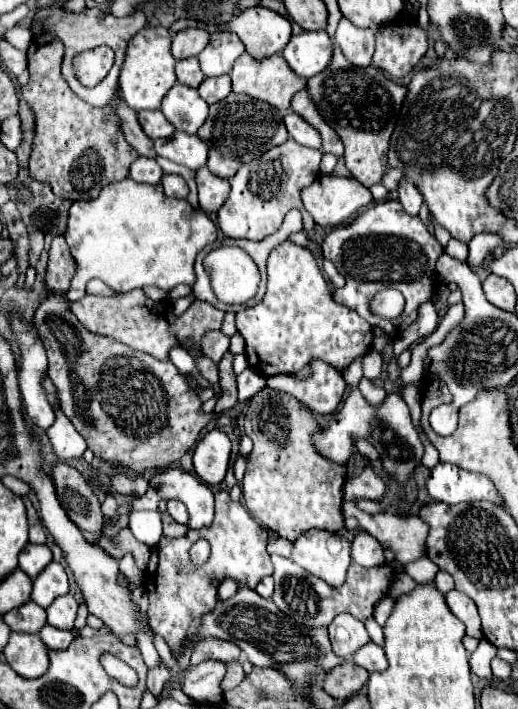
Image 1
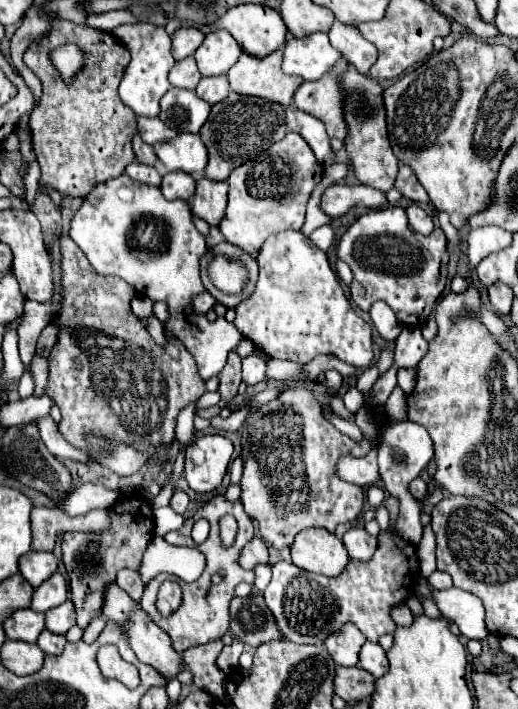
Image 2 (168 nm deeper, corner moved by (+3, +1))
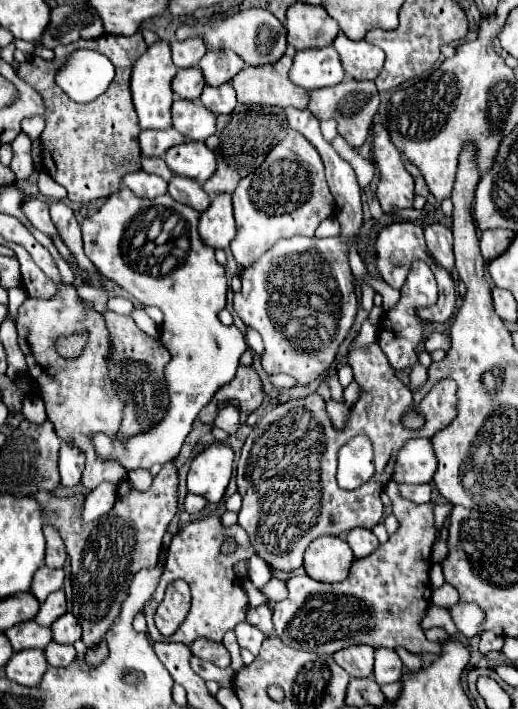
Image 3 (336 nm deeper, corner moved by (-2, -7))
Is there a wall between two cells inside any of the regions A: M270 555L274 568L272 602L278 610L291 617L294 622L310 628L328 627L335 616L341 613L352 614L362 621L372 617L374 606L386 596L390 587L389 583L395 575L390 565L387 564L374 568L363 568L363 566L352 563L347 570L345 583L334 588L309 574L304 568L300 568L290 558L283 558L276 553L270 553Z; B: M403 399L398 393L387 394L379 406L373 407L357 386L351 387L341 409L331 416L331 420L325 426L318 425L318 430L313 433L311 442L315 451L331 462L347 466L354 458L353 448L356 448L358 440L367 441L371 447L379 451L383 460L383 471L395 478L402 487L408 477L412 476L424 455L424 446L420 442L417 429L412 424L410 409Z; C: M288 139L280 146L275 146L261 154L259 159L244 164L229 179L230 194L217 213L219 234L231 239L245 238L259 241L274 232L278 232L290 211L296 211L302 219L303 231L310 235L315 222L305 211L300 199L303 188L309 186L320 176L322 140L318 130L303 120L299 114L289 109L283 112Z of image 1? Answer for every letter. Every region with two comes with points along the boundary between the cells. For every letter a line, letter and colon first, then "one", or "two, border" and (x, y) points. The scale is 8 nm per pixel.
A: one
B: one
C: two, border (288, 137), (290, 136), (308, 147), (321, 149)

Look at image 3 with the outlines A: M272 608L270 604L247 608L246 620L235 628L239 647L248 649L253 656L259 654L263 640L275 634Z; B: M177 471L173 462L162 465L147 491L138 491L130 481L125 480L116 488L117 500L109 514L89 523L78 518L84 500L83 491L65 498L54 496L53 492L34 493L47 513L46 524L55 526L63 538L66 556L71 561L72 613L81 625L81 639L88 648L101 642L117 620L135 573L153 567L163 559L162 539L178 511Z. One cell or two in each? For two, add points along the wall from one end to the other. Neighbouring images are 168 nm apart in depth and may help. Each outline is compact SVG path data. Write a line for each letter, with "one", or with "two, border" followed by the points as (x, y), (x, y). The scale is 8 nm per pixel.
A: two, border (245, 620), (258, 628), (266, 637)
B: one

